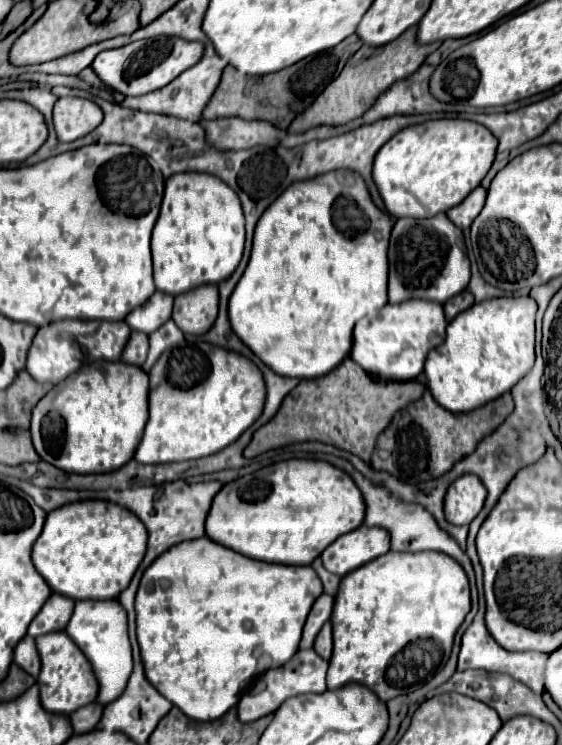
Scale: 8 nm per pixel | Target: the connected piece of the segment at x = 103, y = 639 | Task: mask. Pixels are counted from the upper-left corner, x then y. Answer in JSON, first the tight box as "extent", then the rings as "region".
{"extent":[65,600,133,704],"region":[[[79,600],[75,602],[75,612],[65,628],[75,644],[79,644],[81,652],[89,658],[95,676],[99,680],[99,704],[109,704],[119,698],[127,680],[133,672],[131,644],[127,636],[127,612],[119,604],[119,600]]]}

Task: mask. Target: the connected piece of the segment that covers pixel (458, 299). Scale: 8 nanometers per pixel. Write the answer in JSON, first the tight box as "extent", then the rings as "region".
{"extent":[443,290,475,322],"region":[[[463,290],[461,294],[457,294],[451,300],[447,300],[447,304],[443,304],[445,306],[445,318],[451,322],[459,312],[467,310],[473,302],[475,302],[473,300],[473,294],[469,290]]]}

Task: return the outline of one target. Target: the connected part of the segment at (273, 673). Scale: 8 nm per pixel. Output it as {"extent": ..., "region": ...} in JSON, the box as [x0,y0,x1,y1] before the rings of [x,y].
{"extent":[237,650,329,722],"region":[[[299,650],[295,652],[295,656],[279,666],[279,668],[271,668],[267,672],[263,672],[261,680],[265,682],[265,690],[257,692],[257,694],[243,694],[239,704],[237,704],[237,716],[241,722],[253,722],[259,720],[261,716],[267,716],[271,712],[275,712],[287,698],[291,696],[299,696],[299,694],[309,694],[309,692],[325,692],[325,674],[327,674],[327,666],[329,662],[319,658],[315,650]]]}

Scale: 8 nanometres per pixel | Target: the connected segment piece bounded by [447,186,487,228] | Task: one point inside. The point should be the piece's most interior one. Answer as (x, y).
(463, 214)

